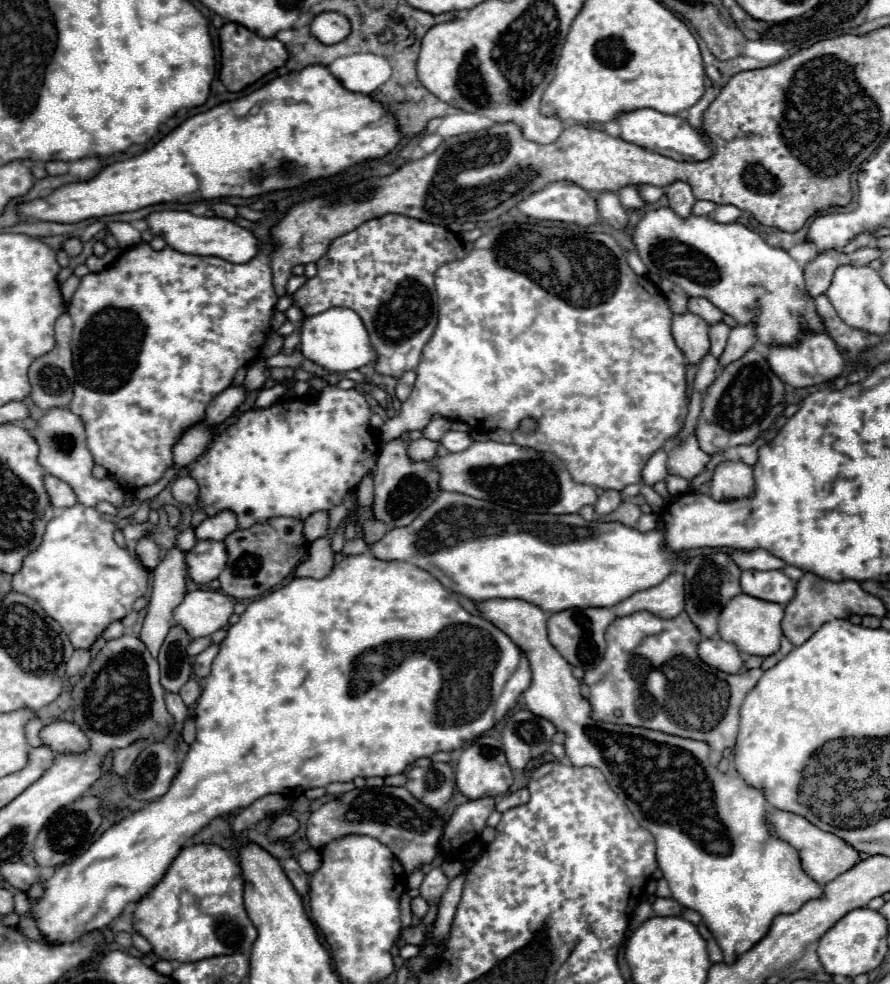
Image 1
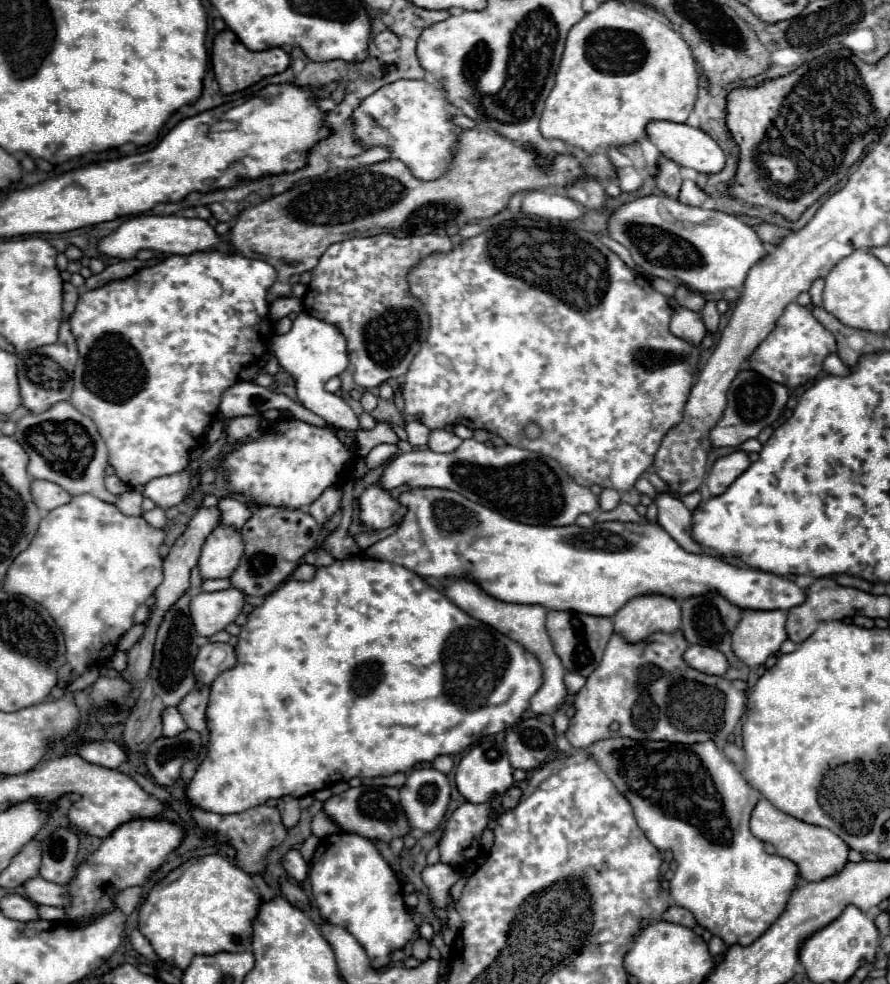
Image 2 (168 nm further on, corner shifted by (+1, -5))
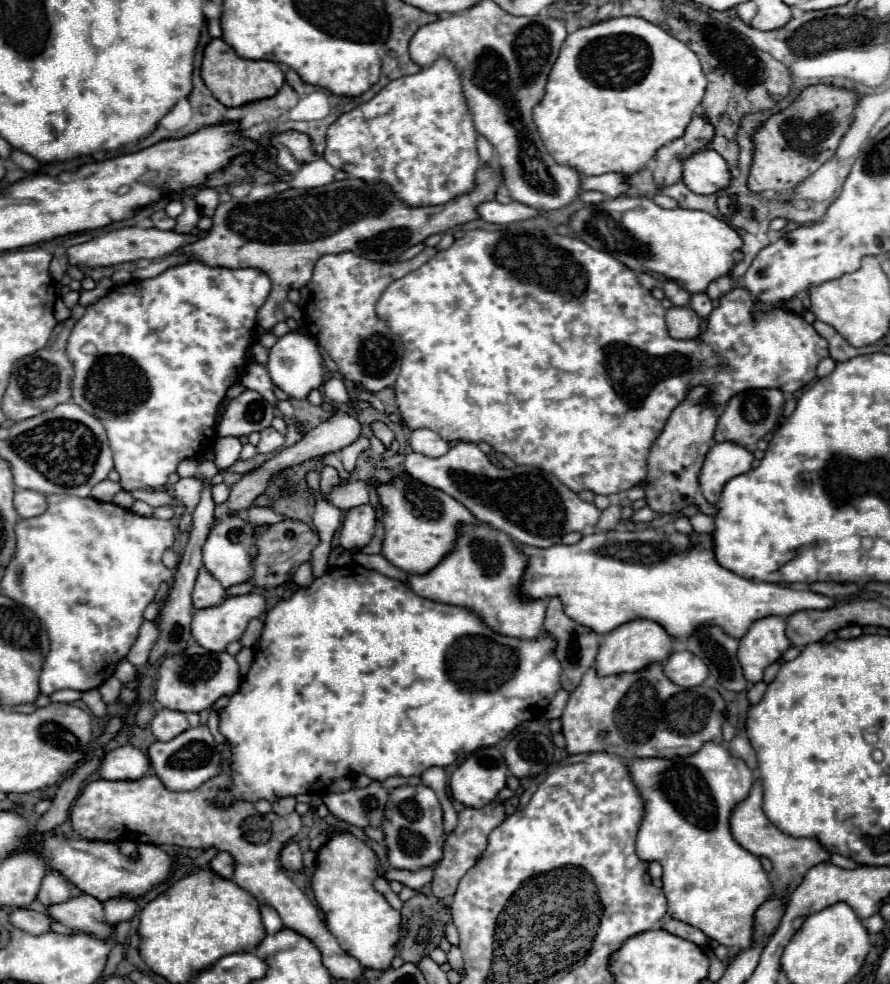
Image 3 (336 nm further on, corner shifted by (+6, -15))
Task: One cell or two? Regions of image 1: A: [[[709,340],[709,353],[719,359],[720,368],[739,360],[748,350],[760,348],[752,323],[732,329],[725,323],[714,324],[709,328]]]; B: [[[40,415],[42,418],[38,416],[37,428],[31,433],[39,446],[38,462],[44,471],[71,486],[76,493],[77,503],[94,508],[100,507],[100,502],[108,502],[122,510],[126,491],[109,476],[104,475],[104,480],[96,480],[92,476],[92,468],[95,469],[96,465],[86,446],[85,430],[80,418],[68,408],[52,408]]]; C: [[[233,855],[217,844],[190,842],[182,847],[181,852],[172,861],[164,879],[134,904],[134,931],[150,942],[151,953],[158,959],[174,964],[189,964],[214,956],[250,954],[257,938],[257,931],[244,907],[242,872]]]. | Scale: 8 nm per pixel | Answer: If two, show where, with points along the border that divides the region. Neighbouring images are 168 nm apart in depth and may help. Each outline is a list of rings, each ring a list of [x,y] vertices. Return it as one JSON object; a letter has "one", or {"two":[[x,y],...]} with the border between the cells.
{"A":{"two":[[730,328],[725,347],[719,359]]},"B":"one","C":"one"}

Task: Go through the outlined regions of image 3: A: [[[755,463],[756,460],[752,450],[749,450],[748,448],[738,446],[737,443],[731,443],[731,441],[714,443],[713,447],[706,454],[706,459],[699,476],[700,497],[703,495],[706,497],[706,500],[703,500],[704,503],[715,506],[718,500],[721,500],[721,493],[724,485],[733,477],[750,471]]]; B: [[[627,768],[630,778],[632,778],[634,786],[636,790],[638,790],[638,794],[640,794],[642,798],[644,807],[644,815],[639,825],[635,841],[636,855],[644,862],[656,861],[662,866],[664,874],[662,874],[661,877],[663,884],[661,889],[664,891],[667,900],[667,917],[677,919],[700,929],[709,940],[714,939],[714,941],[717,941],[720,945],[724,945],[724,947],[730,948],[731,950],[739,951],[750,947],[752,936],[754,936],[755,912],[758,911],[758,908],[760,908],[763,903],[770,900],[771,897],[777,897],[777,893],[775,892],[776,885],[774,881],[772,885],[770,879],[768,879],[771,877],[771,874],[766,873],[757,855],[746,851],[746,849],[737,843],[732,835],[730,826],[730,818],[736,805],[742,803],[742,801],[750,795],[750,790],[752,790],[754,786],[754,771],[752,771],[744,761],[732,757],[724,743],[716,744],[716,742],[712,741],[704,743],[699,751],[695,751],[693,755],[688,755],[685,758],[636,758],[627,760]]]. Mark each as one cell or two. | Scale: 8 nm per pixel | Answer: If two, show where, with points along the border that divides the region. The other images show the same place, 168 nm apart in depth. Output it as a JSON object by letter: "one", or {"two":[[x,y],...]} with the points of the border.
{"A":"one","B":"one"}

